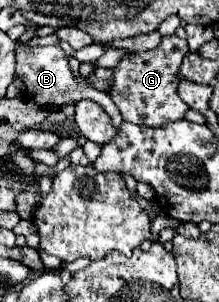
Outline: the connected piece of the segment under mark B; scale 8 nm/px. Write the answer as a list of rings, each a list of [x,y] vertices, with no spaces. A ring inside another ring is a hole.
[[[18,42],[18,50],[16,50],[16,76],[24,78],[26,84],[26,94],[40,106],[44,108],[52,108],[52,106],[64,106],[64,104],[76,104],[84,98],[94,100],[104,112],[108,112],[108,116],[112,118],[112,124],[116,128],[120,128],[122,124],[122,116],[120,110],[116,108],[116,104],[112,102],[112,98],[108,96],[108,92],[100,92],[96,88],[86,86],[84,82],[76,80],[70,72],[68,66],[68,56],[60,46],[36,46],[36,48],[26,48],[24,42]]]

